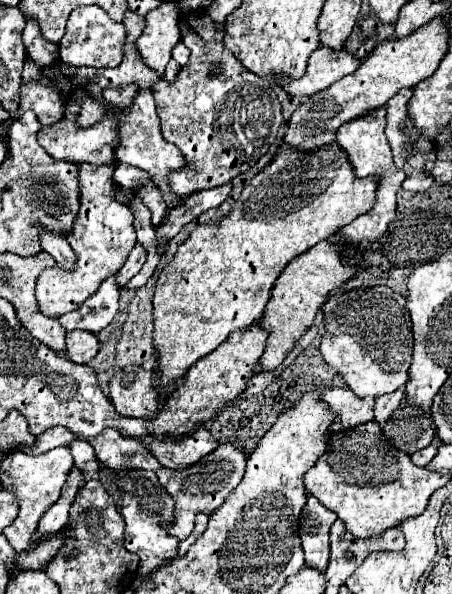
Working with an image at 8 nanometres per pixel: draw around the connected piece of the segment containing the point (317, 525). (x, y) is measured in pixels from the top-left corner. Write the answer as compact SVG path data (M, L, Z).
M307 496L307 504L299 518L299 538L305 550L305 566L325 572L329 562L329 528L337 516L327 510L315 496Z

